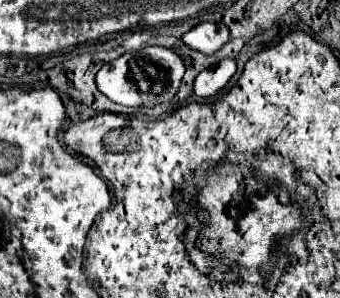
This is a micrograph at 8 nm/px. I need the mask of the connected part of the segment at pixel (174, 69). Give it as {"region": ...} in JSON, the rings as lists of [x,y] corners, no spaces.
{"region":[[[145,45],[137,51],[123,53],[111,63],[105,63],[97,73],[97,87],[111,101],[125,107],[153,107],[159,103],[169,103],[177,93],[185,73],[183,61],[175,51],[157,45]]]}

